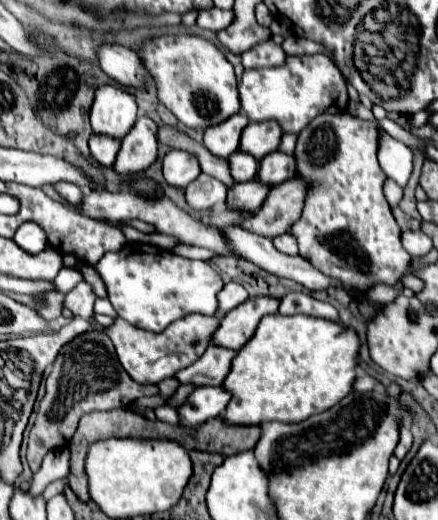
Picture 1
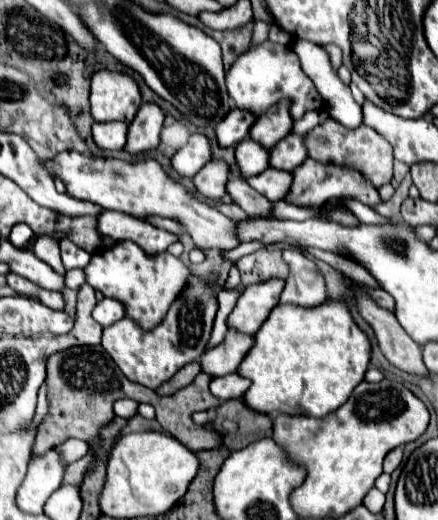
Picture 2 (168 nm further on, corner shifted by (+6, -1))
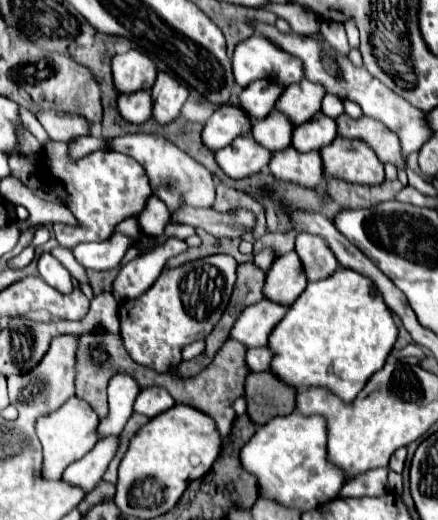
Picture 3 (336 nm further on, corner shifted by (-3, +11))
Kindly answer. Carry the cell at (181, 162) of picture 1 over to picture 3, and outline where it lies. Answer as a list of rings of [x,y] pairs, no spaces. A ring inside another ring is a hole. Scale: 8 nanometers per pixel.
[[[232,104],[222,106],[204,124],[202,144],[210,152],[218,152],[220,148],[228,146],[236,136],[240,136],[242,130],[248,130],[250,126],[252,126],[252,120],[248,120],[238,106],[232,106]]]

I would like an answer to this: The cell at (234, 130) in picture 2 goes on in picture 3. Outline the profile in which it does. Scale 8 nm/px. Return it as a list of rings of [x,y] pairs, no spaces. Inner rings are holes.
[[[256,80],[242,90],[242,94],[238,96],[238,104],[250,120],[262,120],[272,112],[282,90],[284,88],[280,88],[280,84]]]

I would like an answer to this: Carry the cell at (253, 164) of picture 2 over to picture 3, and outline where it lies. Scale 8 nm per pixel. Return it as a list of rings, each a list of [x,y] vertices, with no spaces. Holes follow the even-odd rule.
[[[272,110],[264,120],[254,122],[250,132],[260,146],[264,146],[270,152],[278,152],[290,146],[292,128],[294,126],[290,124],[290,120],[284,114]]]

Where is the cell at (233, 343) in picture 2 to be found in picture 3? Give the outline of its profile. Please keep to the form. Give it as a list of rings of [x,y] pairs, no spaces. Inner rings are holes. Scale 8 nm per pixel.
[[[268,300],[248,306],[236,320],[230,338],[238,340],[246,348],[260,348],[268,344],[268,334],[286,314],[286,306],[276,306]]]

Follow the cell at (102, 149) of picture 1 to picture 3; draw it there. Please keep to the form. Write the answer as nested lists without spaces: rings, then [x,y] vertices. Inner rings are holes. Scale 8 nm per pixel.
[[[134,92],[132,96],[118,96],[118,112],[130,124],[144,124],[152,116],[150,92]]]

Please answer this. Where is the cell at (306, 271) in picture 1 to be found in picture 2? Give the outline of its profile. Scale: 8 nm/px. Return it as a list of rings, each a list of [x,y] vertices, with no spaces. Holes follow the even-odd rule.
[[[71,150],[71,152],[61,152],[53,160],[47,160],[45,166],[51,174],[57,174],[63,180],[67,194],[71,194],[73,198],[93,202],[103,210],[119,210],[133,216],[157,214],[163,218],[177,220],[183,226],[183,230],[193,238],[195,246],[201,250],[205,248],[231,250],[239,246],[233,234],[235,222],[223,216],[207,202],[199,200],[195,194],[191,194],[179,180],[171,178],[163,170],[163,166],[153,158],[145,158],[131,164],[119,158],[101,158],[101,156],[87,158],[85,154]]]

